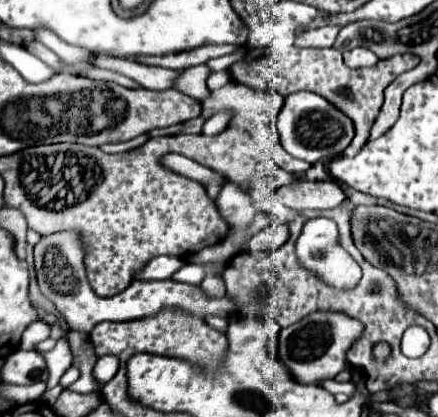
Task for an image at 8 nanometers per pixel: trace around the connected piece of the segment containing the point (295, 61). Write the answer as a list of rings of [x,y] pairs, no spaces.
[[[289,47],[285,57],[269,51],[263,57],[249,59],[235,63],[229,69],[229,75],[233,81],[243,83],[257,91],[277,91],[279,95],[287,97],[295,91],[311,91],[327,99],[331,105],[335,105],[339,111],[343,111],[355,125],[357,131],[357,151],[367,141],[367,131],[371,127],[371,121],[375,121],[381,105],[383,105],[383,89],[399,75],[409,69],[413,69],[419,63],[415,55],[395,55],[389,59],[379,61],[375,67],[367,69],[349,69],[343,63],[343,57],[337,49],[299,49]]]

